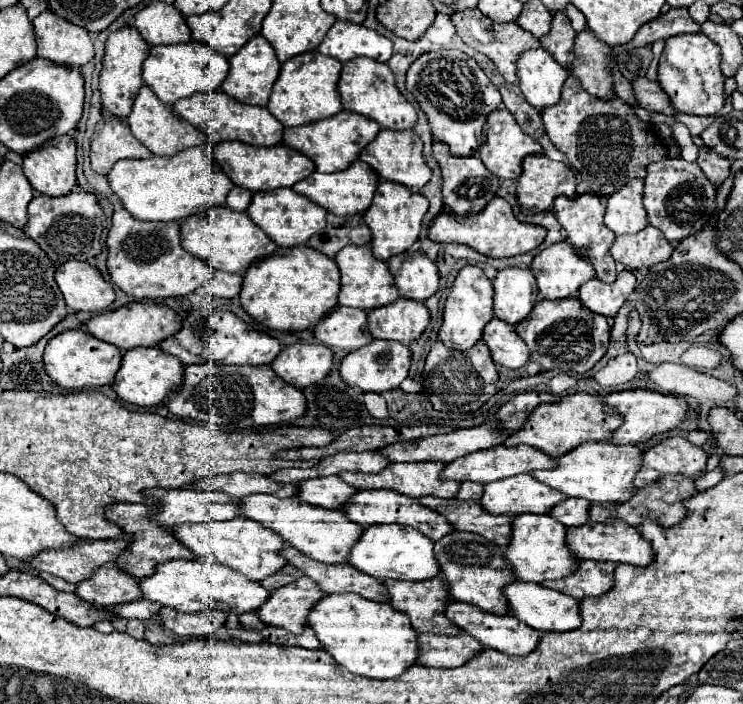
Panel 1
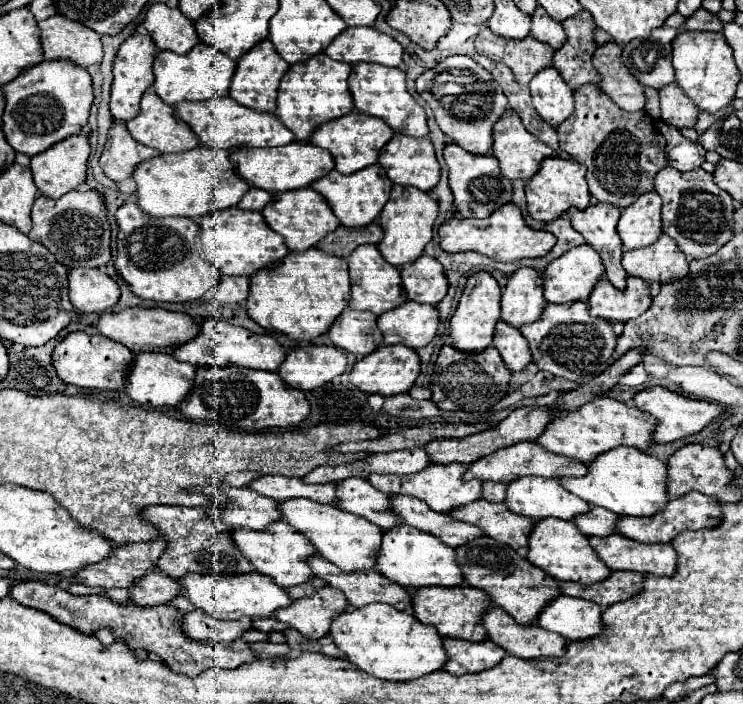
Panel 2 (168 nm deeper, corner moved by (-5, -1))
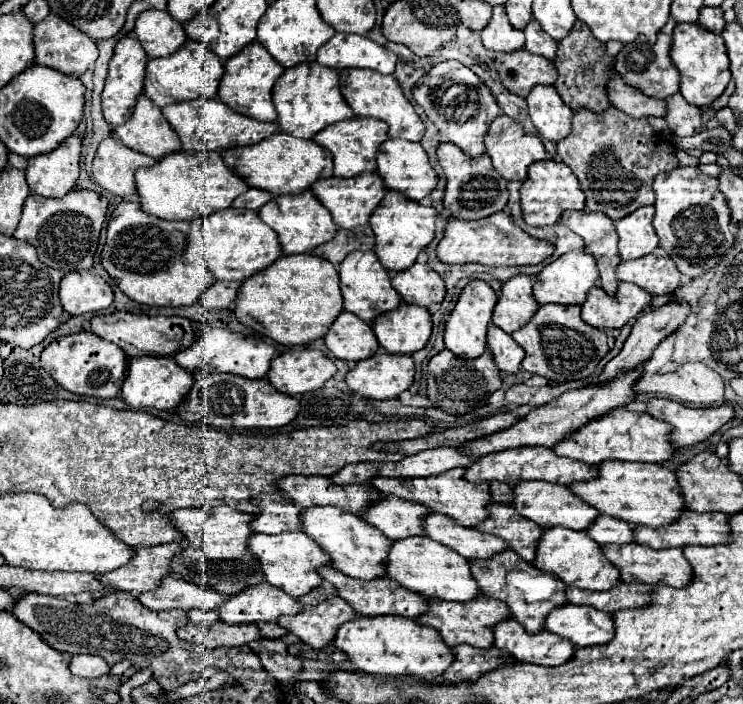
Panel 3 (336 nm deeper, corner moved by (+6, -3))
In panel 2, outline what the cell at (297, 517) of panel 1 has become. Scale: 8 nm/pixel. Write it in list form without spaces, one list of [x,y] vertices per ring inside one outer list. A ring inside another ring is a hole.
[[[308,498],[286,500],[278,508],[282,512],[282,520],[286,520],[298,532],[308,536],[308,540],[312,540],[312,544],[316,546],[318,554],[328,562],[336,564],[346,572],[370,570],[374,566],[376,552],[380,550],[380,528],[376,524],[364,518],[358,518],[356,514],[348,514],[336,506],[320,504]]]

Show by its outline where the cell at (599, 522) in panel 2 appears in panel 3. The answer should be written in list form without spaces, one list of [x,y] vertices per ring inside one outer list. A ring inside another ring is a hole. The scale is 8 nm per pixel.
[[[597,516],[597,520],[593,520],[593,526],[589,526],[585,530],[585,534],[599,544],[633,542],[633,526],[627,522],[621,522],[613,516]]]

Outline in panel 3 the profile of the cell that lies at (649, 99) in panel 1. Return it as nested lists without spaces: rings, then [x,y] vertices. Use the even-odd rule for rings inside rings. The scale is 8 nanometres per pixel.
[[[681,94],[665,98],[665,104],[667,104],[665,120],[675,136],[693,136],[701,132],[701,120],[699,120],[701,110],[697,106],[689,106],[685,98],[681,98]]]

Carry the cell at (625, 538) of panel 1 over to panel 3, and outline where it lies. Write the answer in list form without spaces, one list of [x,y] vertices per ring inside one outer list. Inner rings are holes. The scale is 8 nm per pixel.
[[[609,544],[601,546],[603,554],[609,558],[611,564],[615,564],[621,572],[621,580],[625,582],[643,582],[643,584],[665,584],[683,588],[691,580],[691,566],[683,558],[683,552],[679,548],[667,548],[667,550],[653,550],[639,544]]]

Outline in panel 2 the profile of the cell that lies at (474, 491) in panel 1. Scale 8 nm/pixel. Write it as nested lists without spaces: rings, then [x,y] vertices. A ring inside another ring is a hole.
[[[484,482],[484,500],[488,500],[488,502],[504,502],[506,488],[508,488],[506,484]]]

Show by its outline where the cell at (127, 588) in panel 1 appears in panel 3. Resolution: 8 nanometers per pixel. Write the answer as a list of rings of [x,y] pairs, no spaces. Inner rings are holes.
[[[165,576],[155,590],[139,594],[137,600],[149,610],[215,610],[223,598],[223,594],[209,590],[209,586],[189,584],[177,576]]]

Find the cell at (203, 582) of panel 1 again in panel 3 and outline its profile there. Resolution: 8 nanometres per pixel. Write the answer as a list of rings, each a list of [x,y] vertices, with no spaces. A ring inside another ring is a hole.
[[[265,582],[227,596],[217,608],[221,622],[227,622],[227,624],[275,622],[279,616],[283,614],[293,616],[299,610],[301,606],[293,596]]]

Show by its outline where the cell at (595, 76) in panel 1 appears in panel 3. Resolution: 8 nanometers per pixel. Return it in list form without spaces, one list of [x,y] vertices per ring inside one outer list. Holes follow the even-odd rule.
[[[615,70],[609,72],[611,80],[607,84],[607,94],[609,94],[609,102],[633,116],[633,118],[645,118],[645,116],[665,116],[665,102],[657,100],[657,98],[649,98],[645,94],[641,94],[637,88],[627,86],[623,82],[623,78],[619,74],[615,74]]]

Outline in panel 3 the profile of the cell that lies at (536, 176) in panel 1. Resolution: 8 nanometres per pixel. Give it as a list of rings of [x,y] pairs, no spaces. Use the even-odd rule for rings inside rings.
[[[541,160],[529,166],[529,176],[521,186],[521,210],[523,220],[529,226],[551,226],[559,220],[563,210],[583,210],[585,208],[585,194],[579,188],[575,174],[563,162],[555,160]]]

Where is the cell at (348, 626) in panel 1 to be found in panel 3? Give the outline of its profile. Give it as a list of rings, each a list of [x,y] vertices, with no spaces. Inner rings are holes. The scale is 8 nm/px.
[[[357,614],[353,620],[345,622],[339,626],[333,646],[339,648],[341,652],[347,654],[349,662],[361,670],[367,672],[371,676],[405,676],[405,674],[413,674],[417,678],[423,678],[427,682],[435,680],[439,674],[443,674],[447,670],[447,666],[453,662],[453,652],[449,646],[445,646],[445,642],[441,642],[441,636],[437,634],[437,630],[429,628],[429,626],[421,626],[411,618],[401,618],[401,616],[361,616]]]

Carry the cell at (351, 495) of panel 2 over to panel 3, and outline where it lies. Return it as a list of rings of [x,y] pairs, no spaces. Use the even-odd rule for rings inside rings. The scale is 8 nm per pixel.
[[[381,496],[377,502],[371,502],[363,512],[361,518],[381,530],[389,540],[407,538],[407,536],[423,536],[421,518],[429,510],[419,506],[417,502]]]

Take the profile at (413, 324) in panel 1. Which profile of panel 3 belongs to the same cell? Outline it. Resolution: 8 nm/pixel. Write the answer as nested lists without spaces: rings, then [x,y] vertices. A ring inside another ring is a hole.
[[[401,304],[397,310],[389,310],[371,322],[371,328],[381,344],[391,354],[413,354],[421,350],[431,336],[431,314],[427,308],[415,304]]]

